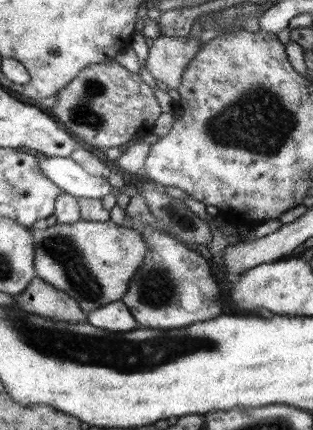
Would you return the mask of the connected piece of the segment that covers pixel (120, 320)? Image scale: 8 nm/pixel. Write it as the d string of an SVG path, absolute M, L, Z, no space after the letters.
M114 301L86 314L86 321L100 330L126 332L138 328L135 318L121 301Z

